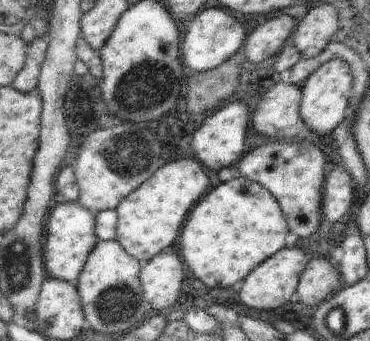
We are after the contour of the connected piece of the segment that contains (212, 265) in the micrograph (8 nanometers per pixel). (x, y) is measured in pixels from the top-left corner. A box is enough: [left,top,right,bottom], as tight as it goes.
[177,176,288,288]

